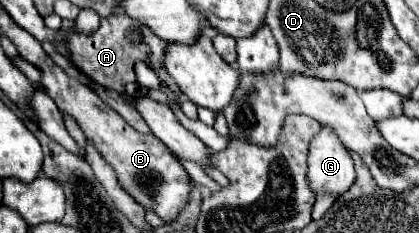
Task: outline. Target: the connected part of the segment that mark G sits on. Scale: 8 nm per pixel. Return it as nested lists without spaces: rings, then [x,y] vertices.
[[[321,126],[309,144],[307,180],[315,194],[333,192],[337,196],[355,182],[351,152],[327,126]]]

